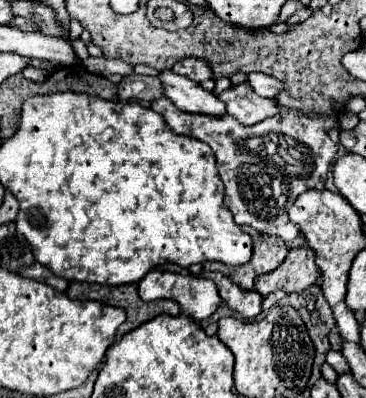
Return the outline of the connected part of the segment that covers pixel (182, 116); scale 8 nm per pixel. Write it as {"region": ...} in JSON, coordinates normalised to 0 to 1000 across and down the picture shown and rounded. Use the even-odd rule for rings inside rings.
{"region":[[[456,244],[413,259],[413,274],[440,284],[456,314],[511,344],[566,359],[587,394],[598,445],[615,460],[615,515],[648,565],[686,565],[708,585],[757,590],[795,606],[817,590],[811,565],[784,545],[790,520],[839,475],[883,475],[899,420],[921,389],[921,359],[893,339],[921,304],[904,294],[839,294],[811,279],[773,274],[768,284],[669,319],[642,294],[571,294],[544,284],[489,279]]]}

